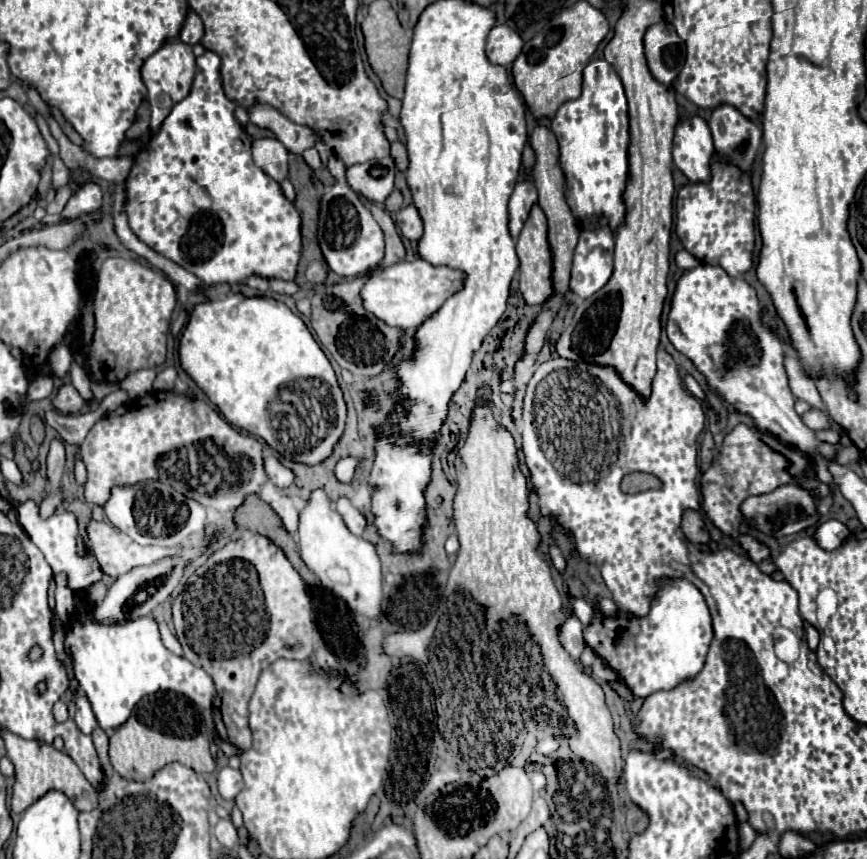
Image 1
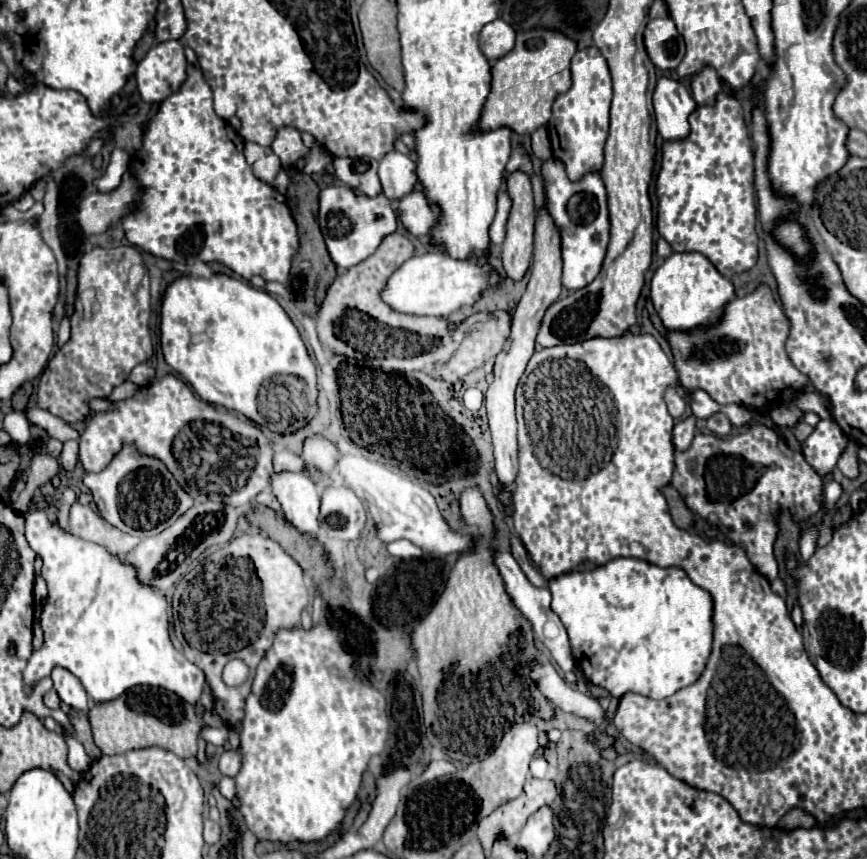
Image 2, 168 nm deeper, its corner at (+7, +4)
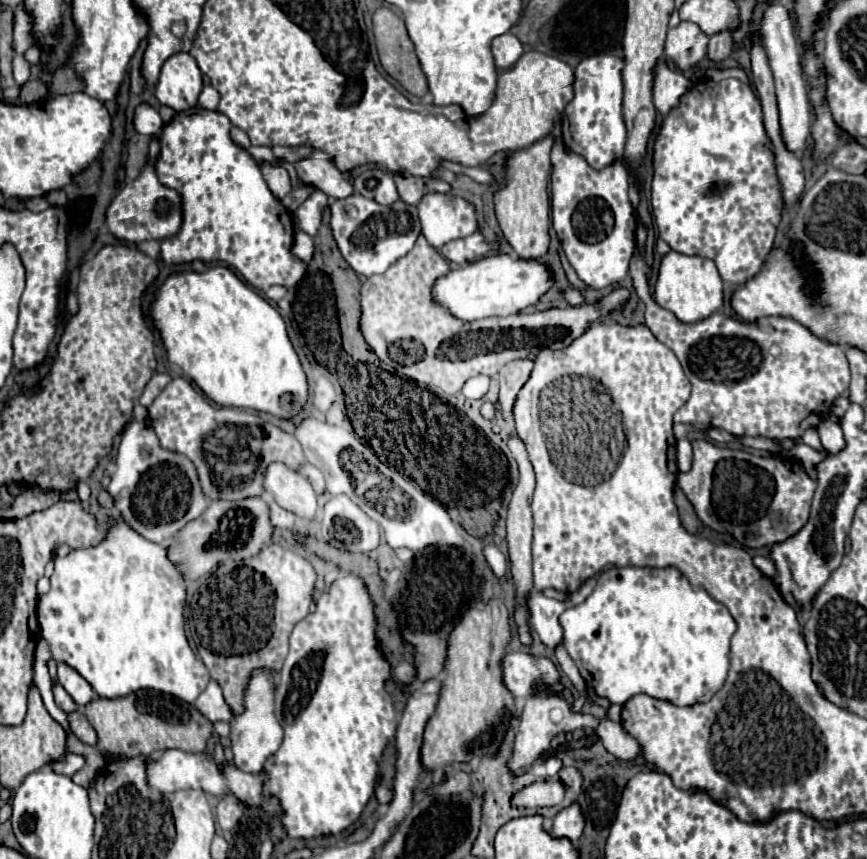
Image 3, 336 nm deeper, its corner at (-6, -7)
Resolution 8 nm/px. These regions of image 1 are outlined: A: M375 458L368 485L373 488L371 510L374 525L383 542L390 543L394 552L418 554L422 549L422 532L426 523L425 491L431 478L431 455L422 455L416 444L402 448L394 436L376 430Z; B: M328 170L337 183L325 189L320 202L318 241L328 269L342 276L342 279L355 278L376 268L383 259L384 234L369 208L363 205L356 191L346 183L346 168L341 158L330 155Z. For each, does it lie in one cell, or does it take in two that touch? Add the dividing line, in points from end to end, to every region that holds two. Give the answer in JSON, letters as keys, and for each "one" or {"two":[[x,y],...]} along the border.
{"A":"one","B":"one"}

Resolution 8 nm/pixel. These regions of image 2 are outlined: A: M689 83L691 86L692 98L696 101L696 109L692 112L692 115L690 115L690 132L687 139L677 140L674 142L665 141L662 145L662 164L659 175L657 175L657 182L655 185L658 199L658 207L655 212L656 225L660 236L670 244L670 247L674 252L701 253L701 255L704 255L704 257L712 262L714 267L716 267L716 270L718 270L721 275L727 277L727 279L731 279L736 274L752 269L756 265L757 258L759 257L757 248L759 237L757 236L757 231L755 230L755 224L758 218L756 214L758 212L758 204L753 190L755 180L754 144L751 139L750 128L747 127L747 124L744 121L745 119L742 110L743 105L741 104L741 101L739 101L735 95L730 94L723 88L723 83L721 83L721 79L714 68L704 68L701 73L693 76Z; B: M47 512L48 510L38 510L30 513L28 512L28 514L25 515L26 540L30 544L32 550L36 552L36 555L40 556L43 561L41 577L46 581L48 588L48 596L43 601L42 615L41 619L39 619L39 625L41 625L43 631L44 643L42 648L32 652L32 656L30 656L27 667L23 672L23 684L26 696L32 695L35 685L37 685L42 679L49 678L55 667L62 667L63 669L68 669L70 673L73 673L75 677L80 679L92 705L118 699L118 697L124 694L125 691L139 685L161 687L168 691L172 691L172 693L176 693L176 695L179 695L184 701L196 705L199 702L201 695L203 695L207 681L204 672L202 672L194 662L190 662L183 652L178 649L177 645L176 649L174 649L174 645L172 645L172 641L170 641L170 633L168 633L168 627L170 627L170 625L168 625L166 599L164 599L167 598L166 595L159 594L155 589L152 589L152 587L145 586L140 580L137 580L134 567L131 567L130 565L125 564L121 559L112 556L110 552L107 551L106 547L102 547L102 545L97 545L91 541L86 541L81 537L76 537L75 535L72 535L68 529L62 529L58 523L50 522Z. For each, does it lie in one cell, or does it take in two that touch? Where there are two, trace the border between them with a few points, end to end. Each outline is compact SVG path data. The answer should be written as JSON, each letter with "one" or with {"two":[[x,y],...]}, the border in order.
{"A":{"two":[[724,89],[717,95],[716,102],[711,106],[696,106]]},"B":"one"}

